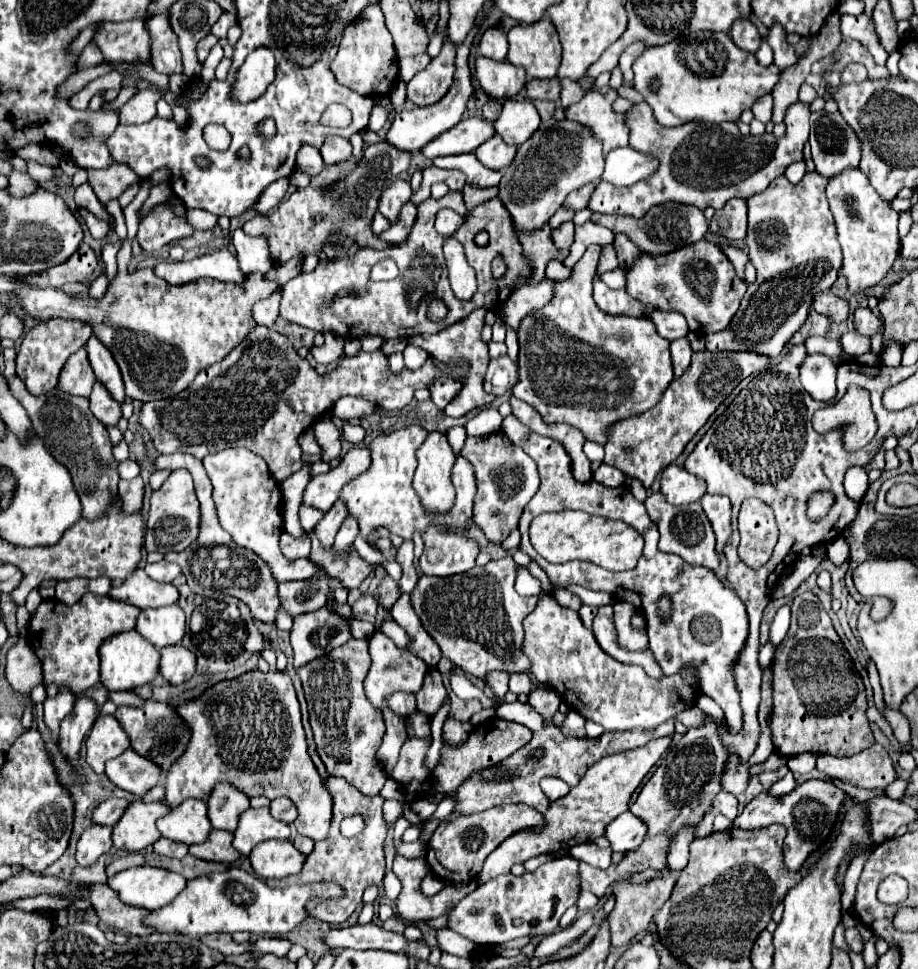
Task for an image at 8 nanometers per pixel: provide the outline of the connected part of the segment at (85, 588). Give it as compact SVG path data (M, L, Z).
M74 578L58 582L56 584L56 600L66 604L66 606L76 604L84 594L91 591L90 582L90 579L87 578Z

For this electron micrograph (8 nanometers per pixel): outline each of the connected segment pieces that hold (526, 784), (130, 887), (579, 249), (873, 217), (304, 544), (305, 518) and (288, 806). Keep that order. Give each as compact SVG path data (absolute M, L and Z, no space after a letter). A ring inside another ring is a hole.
M538 690L538 692L530 692L528 696L528 704L544 714L544 724L540 730L532 732L532 740L516 750L508 760L502 760L500 764L496 764L496 768L486 768L484 772L478 772L476 776L472 776L472 780L466 780L460 786L460 792L456 794L448 794L448 796L456 796L456 810L460 814L476 814L494 806L502 806L502 804L528 804L540 812L546 812L548 808L548 800L540 790L540 780L544 776L556 776L560 780L564 780L570 788L576 786L580 782L580 778L584 776L584 772L600 758L622 752L622 750L632 750L638 746L648 744L654 738L662 738L662 736L672 736L674 734L674 720L668 720L664 724L660 724L660 728L654 728L652 732L644 732L644 730L626 730L626 732L606 732L600 738L574 738L574 736L566 736L554 722L552 716L558 706L560 706L560 696L556 692L550 690Z
M136 866L110 878L108 886L114 888L124 902L146 910L156 910L170 904L186 888L186 878L154 866ZM128 896L140 898L128 900Z
M586 222L582 226L575 228L574 242L572 250L568 257L562 261L566 267L572 268L576 262L583 256L586 248L593 244L601 247L606 244L611 244L614 241L614 234L611 230L593 222Z
M858 168L842 172L836 176L836 180L828 180L826 194L836 220L838 242L844 252L842 274L848 280L848 292L860 294L874 288L888 274L900 252L898 212L890 206L890 202L880 198L866 174L862 174Z
M282 532L280 534L280 548L282 548L282 554L290 560L306 558L310 554L310 538L308 538L308 534L294 538L288 532Z
M300 506L300 510L298 510L298 518L300 518L300 524L302 524L302 528L306 530L306 532L312 532L314 530L314 526L322 520L322 512L320 510L316 510L316 508L308 508L308 506Z
M274 798L270 802L270 814L276 818L276 820L282 820L286 824L292 824L298 816L296 812L296 806L292 804L292 800L288 798Z

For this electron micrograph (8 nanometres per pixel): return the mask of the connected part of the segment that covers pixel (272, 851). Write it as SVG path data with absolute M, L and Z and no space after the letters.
M268 840L260 842L252 854L250 862L256 876L268 878L286 878L290 874L300 872L306 856L294 848L290 840Z

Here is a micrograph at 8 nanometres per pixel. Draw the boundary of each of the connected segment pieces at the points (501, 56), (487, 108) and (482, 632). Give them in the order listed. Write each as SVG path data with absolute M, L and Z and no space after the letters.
M488 28L482 34L482 40L480 40L480 54L484 58L496 60L496 62L504 62L506 60L506 52L508 52L506 34L496 30L496 28Z
M488 100L482 108L482 114L488 122L496 122L496 118L500 116L500 110L502 110L502 102L500 100Z
M506 556L502 560L494 560L486 566L472 568L464 574L448 576L448 578L436 578L436 576L420 576L416 588L410 592L412 606L416 614L420 616L420 622L424 630L434 638L434 642L440 646L442 656L448 658L454 666L458 666L462 672L476 680L484 680L490 672L506 672L506 674L520 674L530 672L530 658L522 652L522 620L536 608L538 598L536 596L520 596L514 588L516 578L516 566L512 564L512 556Z

